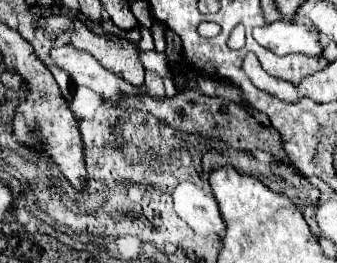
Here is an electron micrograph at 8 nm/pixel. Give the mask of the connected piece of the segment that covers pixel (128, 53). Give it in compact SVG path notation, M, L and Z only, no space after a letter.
M74 20L70 40L72 46L76 46L78 50L88 50L102 66L106 66L114 74L120 74L120 78L124 78L128 84L144 84L144 66L140 62L136 44L120 36L114 36L114 40L98 36L80 20Z

